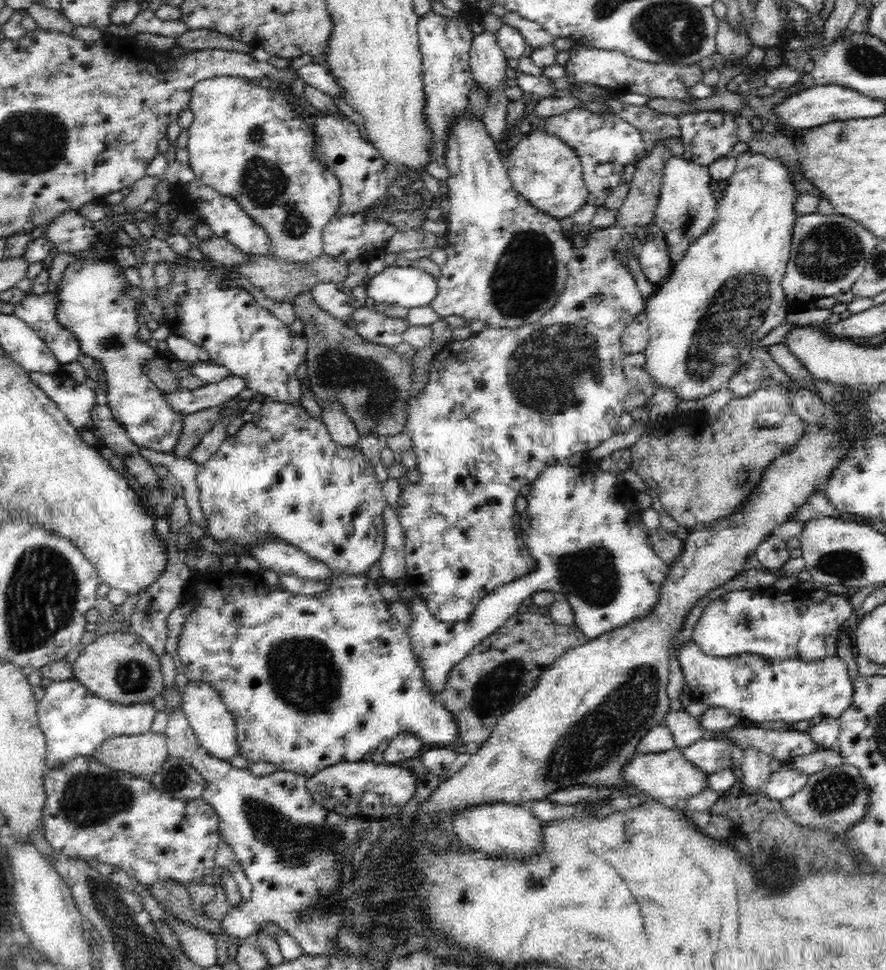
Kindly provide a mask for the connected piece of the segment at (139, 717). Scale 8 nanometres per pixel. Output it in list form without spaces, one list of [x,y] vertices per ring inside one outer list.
[[[76,678],[62,682],[52,681],[45,688],[43,698],[37,702],[39,725],[47,744],[45,761],[48,769],[62,766],[78,755],[94,757],[101,742],[112,735],[146,734],[151,730],[150,725],[154,722],[156,711],[153,703],[122,705],[98,698]]]

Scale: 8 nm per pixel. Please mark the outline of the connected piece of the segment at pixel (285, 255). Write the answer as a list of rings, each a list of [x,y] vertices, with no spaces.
[[[234,75],[208,78],[198,85],[194,86],[193,94],[190,96],[190,110],[193,113],[193,121],[189,127],[189,139],[187,141],[187,149],[189,152],[189,167],[194,171],[196,179],[202,184],[210,186],[223,196],[232,198],[239,208],[246,214],[249,214],[251,220],[258,226],[261,226],[269,238],[269,255],[273,260],[281,260],[281,262],[291,262],[291,264],[306,265],[314,262],[323,252],[323,230],[330,222],[330,219],[338,212],[341,205],[341,186],[335,178],[334,174],[326,170],[324,166],[319,164],[317,154],[315,153],[315,134],[310,130],[310,125],[302,119],[300,115],[288,99],[284,95],[270,88],[262,88],[258,84],[252,84],[246,77],[238,77]]]

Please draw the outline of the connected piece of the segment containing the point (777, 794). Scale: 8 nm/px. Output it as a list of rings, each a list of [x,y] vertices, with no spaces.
[[[782,765],[780,768],[774,768],[768,782],[759,792],[768,795],[774,801],[784,801],[791,798],[794,794],[801,792],[804,786],[807,786],[808,776],[796,771],[790,765]]]

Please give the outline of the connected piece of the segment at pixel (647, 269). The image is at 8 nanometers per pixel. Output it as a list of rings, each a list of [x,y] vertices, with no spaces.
[[[656,230],[637,252],[640,267],[647,280],[655,285],[670,274],[672,261],[664,234]]]

